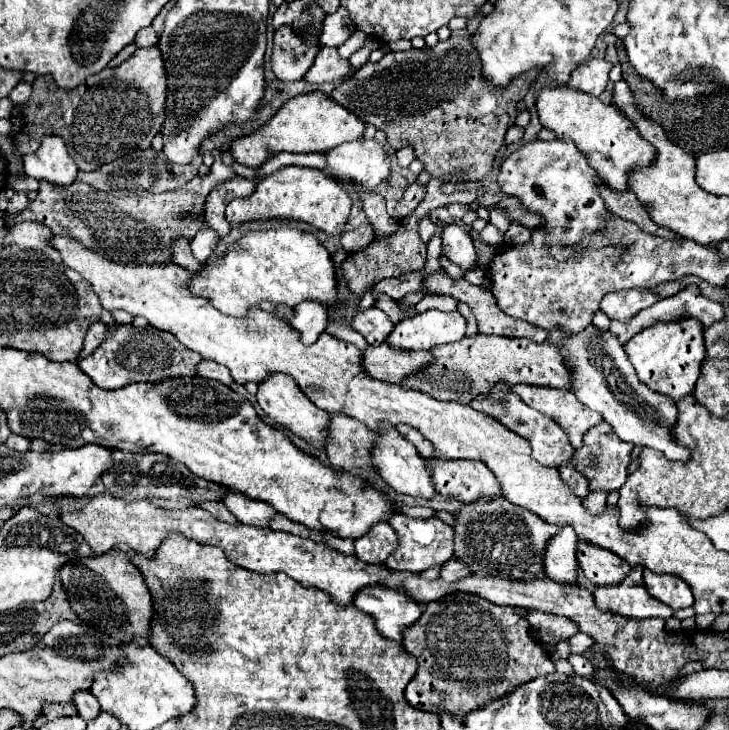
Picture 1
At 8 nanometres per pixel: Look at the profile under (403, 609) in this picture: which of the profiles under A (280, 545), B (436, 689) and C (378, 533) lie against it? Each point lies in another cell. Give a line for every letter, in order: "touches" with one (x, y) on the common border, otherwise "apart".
A: touches (366, 586)
B: touches (410, 624)
C: apart

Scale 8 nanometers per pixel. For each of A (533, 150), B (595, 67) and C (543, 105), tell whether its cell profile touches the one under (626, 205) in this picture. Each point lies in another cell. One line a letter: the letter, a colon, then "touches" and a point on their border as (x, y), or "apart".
A: touches (602, 198)
B: apart
C: touches (613, 187)

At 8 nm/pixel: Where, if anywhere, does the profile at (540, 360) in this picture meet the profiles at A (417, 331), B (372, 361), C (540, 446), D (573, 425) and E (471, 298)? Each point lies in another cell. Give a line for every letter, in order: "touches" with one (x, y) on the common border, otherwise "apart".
A: touches (446, 343)
B: touches (420, 368)
C: touches (490, 388)
D: touches (541, 386)
E: touches (513, 337)

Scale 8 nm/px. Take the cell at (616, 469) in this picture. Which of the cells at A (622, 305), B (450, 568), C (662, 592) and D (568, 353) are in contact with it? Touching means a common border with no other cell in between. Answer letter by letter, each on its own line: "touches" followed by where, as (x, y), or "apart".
A: apart
B: apart
C: apart
D: touches (616, 434)

